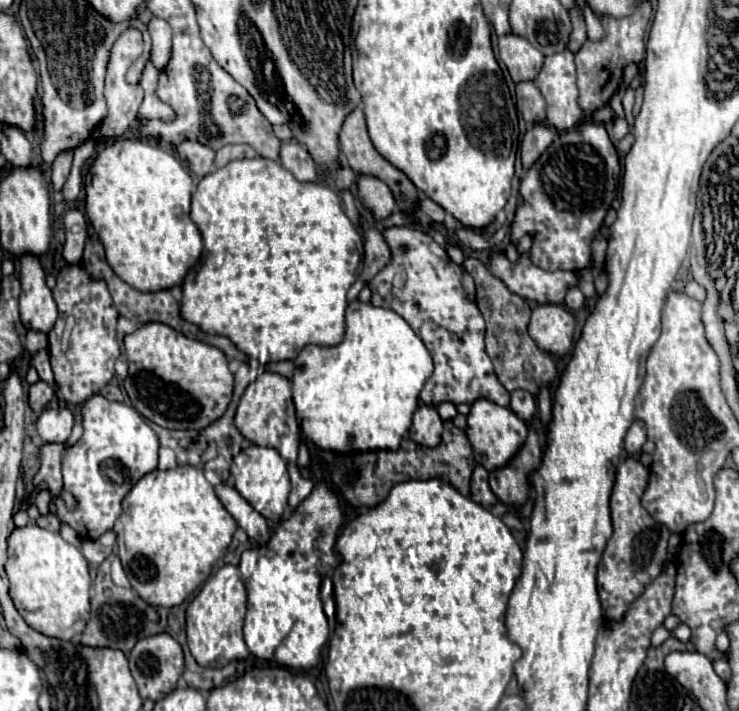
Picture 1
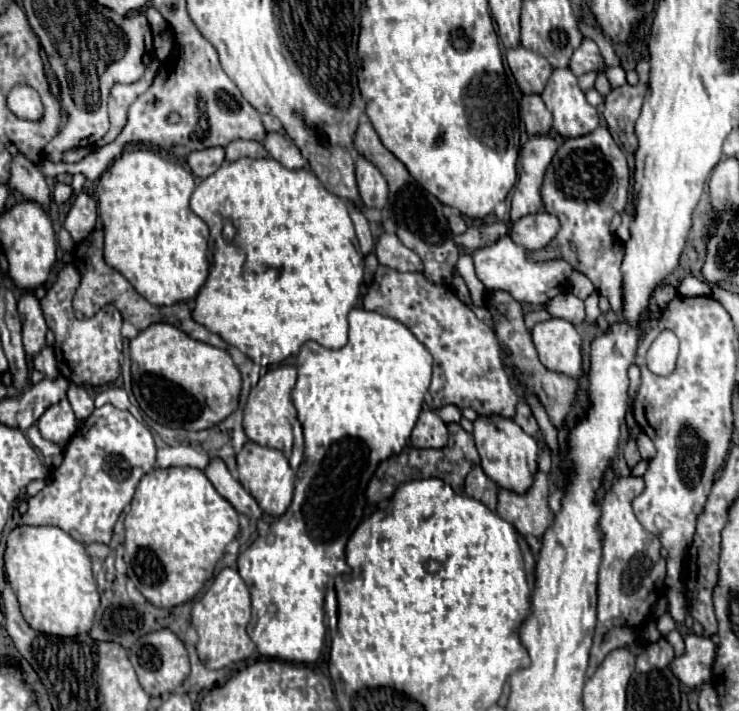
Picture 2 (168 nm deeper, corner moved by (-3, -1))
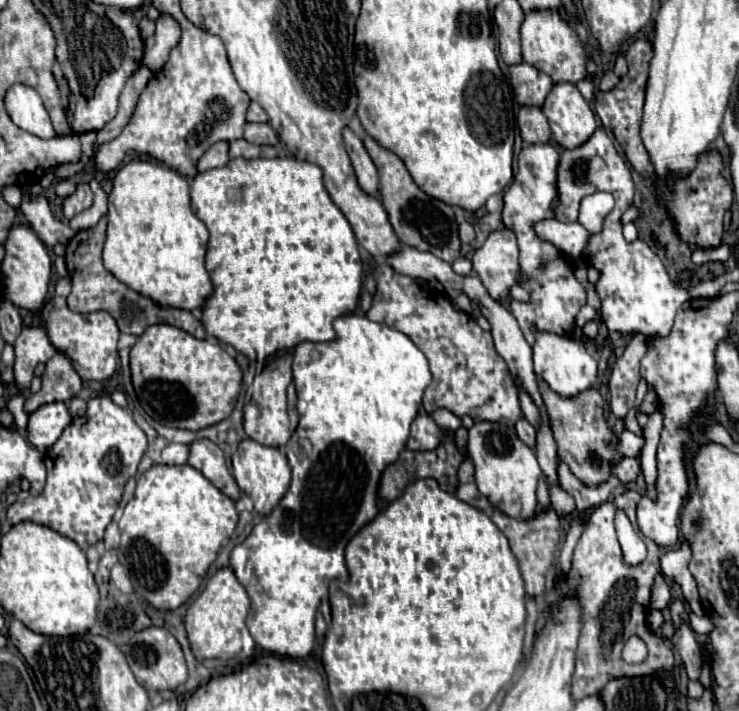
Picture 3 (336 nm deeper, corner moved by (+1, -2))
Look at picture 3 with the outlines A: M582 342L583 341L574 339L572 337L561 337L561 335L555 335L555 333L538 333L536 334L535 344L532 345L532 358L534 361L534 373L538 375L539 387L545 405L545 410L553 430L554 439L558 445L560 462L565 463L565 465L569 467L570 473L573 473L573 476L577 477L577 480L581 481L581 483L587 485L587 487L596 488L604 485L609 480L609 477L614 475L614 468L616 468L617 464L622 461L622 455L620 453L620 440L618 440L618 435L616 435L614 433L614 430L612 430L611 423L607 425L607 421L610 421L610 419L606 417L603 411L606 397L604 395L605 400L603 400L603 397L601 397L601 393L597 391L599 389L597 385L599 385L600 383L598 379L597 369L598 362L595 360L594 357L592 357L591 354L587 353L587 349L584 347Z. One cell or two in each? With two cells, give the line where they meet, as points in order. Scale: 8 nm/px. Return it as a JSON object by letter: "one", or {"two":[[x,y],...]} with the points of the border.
{"A":{"two":[[538,378],[558,395],[567,398],[587,388],[596,387]]}}

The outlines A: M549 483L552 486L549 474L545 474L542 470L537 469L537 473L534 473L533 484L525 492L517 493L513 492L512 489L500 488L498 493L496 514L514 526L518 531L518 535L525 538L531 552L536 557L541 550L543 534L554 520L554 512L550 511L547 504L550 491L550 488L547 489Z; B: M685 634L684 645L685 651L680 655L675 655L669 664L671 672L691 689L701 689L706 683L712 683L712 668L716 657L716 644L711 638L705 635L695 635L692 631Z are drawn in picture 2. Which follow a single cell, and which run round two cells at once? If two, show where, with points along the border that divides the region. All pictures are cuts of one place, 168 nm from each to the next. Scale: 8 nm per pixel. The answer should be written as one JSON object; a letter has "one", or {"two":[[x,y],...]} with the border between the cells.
{"A":"one","B":"one"}

